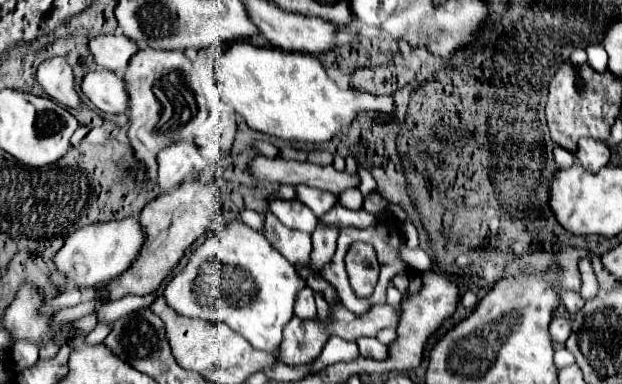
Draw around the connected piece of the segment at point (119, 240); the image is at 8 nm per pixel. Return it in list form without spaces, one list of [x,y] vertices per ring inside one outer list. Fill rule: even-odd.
[[[139,215],[125,217],[121,221],[95,223],[85,229],[77,229],[55,255],[55,267],[65,275],[69,283],[79,287],[91,287],[97,283],[109,283],[121,277],[137,259],[141,245],[145,243],[145,231],[141,229]]]

